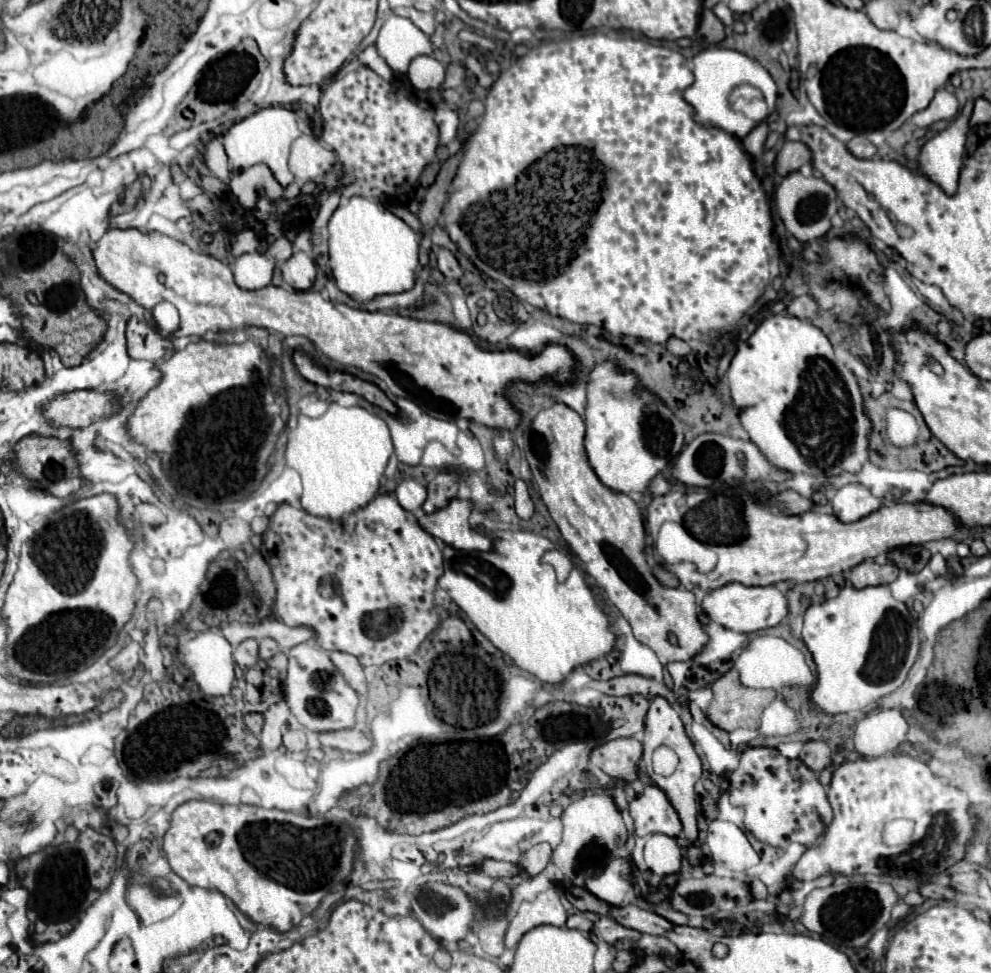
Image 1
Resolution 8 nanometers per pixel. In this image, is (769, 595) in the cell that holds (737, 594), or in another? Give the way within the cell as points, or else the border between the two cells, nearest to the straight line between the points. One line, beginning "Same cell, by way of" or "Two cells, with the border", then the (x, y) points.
Same cell, by way of (767, 594)

